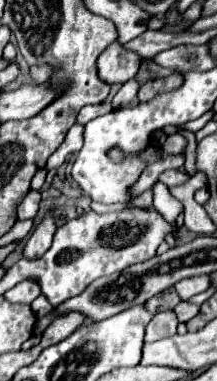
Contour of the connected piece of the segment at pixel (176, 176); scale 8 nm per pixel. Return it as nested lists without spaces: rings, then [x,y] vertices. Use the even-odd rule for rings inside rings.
[[[171,169],[171,171],[165,171],[159,179],[161,181],[167,181],[167,183],[185,183],[191,175],[187,171],[177,171],[177,169]]]

